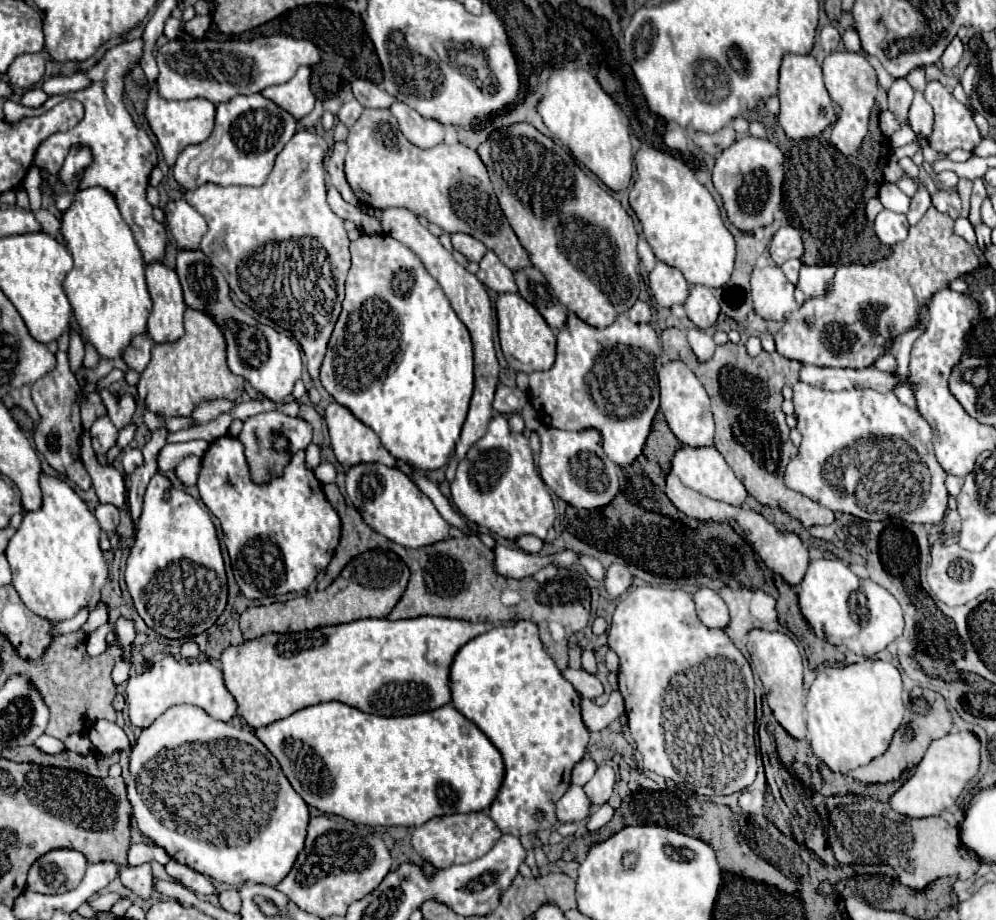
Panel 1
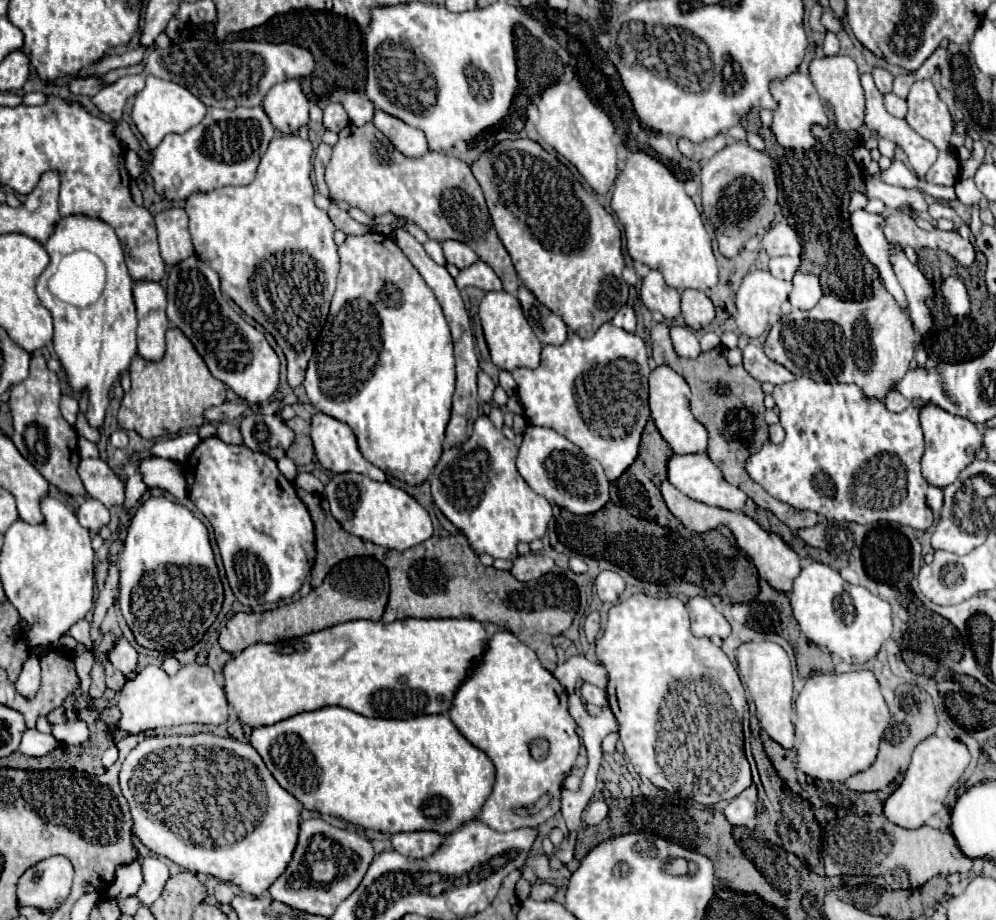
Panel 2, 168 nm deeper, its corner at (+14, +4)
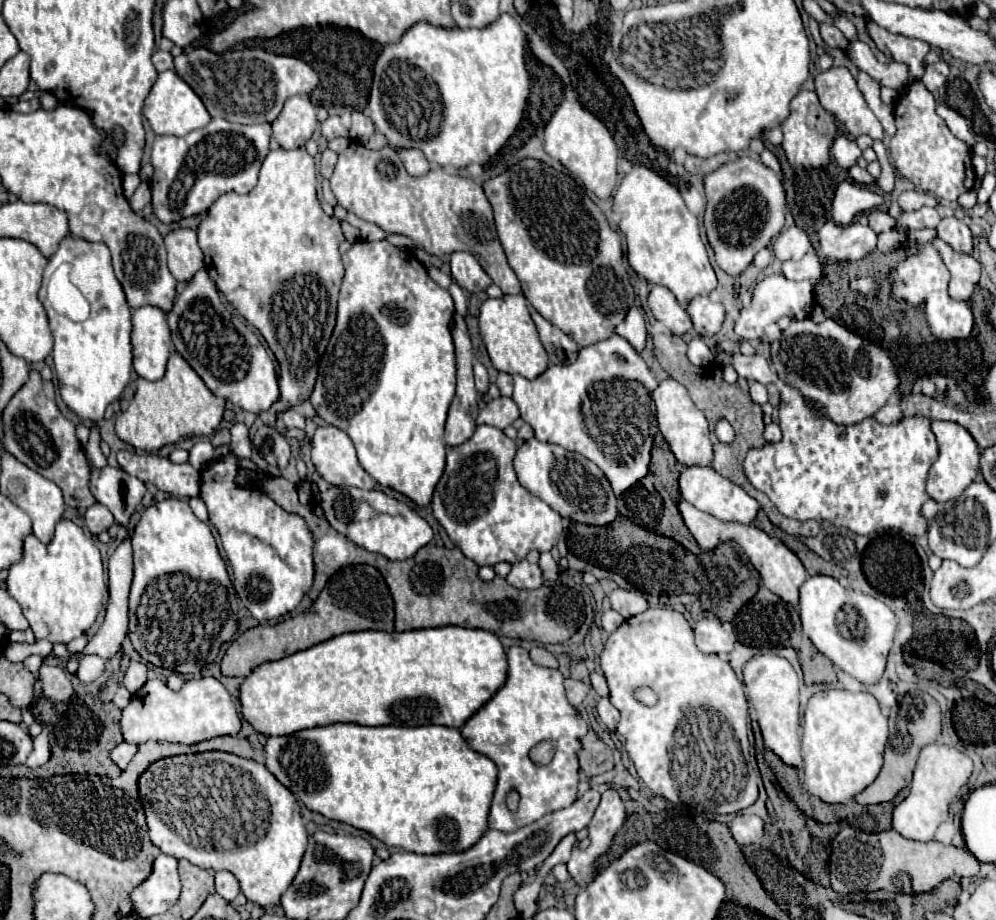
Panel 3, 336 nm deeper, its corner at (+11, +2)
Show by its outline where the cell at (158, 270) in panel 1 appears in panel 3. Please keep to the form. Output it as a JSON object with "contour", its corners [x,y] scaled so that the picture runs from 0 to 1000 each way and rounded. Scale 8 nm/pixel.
{"contour":[[[152,330],[134,337],[132,372],[136,404],[148,413],[160,413],[174,380],[166,339]]]}

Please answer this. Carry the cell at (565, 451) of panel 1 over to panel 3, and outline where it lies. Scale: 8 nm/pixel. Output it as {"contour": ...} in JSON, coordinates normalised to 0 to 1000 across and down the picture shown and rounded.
{"contour":[[[533,476],[525,480],[519,489],[517,513],[523,528],[527,528],[531,535],[549,546],[557,557],[561,557],[567,563],[593,572],[613,570],[619,563],[617,537],[613,533],[611,522],[607,520],[603,509],[599,504],[593,504],[593,500],[589,500],[587,496],[583,498],[581,493],[571,491],[559,483],[549,483],[539,476]]]}

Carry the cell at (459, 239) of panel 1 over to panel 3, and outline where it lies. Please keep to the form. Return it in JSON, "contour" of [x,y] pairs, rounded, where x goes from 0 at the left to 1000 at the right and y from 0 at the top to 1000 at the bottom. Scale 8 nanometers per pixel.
{"contour":[[[473,274],[453,276],[453,300],[469,317],[487,315],[493,309],[493,302],[485,296],[481,283]]]}

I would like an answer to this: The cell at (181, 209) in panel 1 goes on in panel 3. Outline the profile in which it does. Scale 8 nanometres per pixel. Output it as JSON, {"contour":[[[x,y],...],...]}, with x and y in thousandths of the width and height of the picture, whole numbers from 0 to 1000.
{"contour":[[[178,248],[166,254],[168,285],[176,304],[188,307],[204,291],[204,274],[198,265],[198,254],[192,248]]]}

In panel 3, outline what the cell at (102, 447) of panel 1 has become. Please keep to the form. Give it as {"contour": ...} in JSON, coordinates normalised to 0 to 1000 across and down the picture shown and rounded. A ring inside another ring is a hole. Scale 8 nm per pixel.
{"contour":[[[65,257],[57,270],[57,274],[49,280],[49,287],[43,298],[43,311],[39,315],[39,326],[43,328],[49,352],[55,365],[53,391],[59,411],[59,422],[63,428],[63,437],[73,441],[73,448],[85,459],[99,459],[107,441],[117,435],[132,413],[134,402],[134,374],[132,374],[132,335],[128,324],[123,322],[123,311],[119,309],[113,287],[111,272],[103,263],[87,263],[75,257]],[[63,285],[91,287],[91,343],[83,350],[73,350],[67,343],[61,343],[53,337],[47,326],[45,309],[47,309],[47,291],[59,291]]]}

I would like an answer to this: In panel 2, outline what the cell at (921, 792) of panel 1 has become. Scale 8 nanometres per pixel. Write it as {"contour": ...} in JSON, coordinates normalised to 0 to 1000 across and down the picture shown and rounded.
{"contour":[[[942,800],[930,802],[920,811],[916,820],[916,828],[908,841],[904,857],[890,870],[888,887],[894,893],[912,902],[928,898],[934,887],[946,880],[946,872],[952,859],[958,854],[958,850],[964,848],[972,828],[974,828],[974,817],[966,807],[956,802],[942,802]]]}

